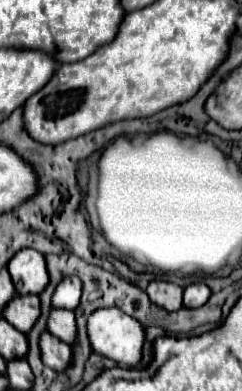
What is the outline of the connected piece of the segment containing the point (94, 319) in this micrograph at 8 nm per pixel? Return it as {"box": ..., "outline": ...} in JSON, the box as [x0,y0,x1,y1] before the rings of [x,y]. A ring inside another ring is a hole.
{"box":[88,309,144,367],"outline":[[[96,309],[88,317],[90,347],[124,367],[134,367],[142,357],[144,329],[120,309]]]}

